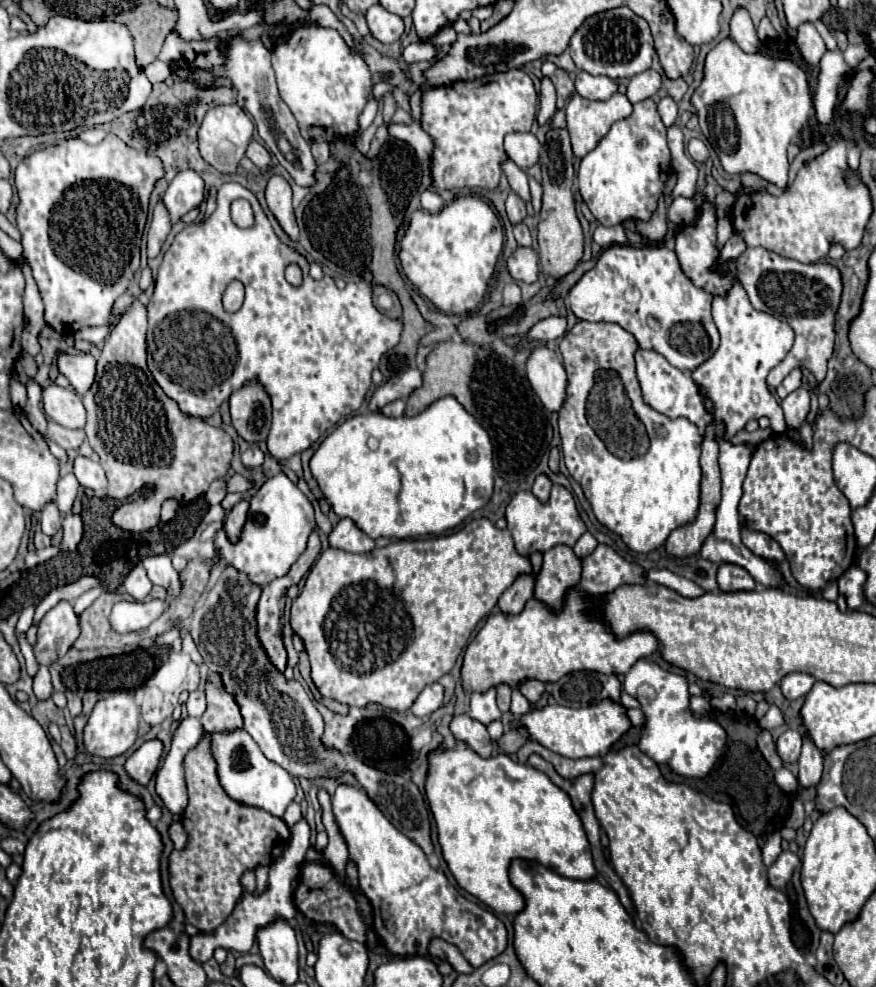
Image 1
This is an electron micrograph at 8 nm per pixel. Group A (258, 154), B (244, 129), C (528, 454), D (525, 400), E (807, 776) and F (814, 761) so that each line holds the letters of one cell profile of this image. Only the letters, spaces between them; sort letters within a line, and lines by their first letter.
A
B
C D
E F

